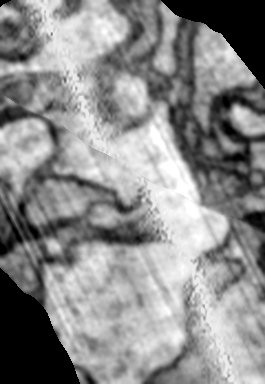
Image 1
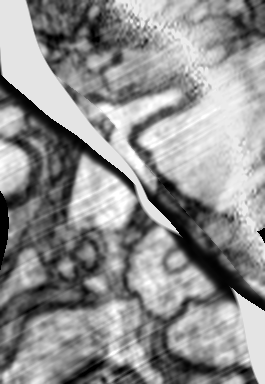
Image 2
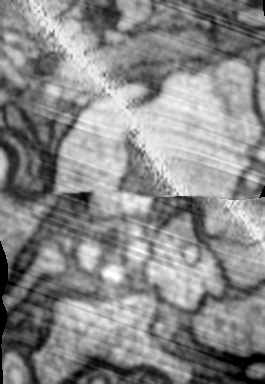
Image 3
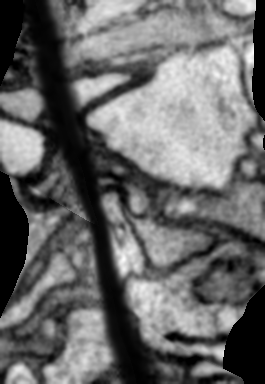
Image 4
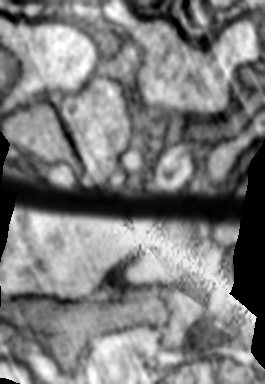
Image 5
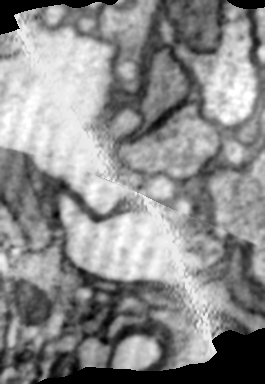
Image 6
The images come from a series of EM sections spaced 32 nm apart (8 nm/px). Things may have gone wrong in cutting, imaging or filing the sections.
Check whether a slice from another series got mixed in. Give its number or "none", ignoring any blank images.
none

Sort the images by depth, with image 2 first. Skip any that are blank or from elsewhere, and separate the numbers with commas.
2, 3, 4, 6, 5, 1

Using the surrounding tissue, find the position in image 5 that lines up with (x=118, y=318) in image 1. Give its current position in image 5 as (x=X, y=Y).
(x=61, y=229)

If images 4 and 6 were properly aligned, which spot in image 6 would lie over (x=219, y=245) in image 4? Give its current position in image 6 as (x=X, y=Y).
(x=164, y=40)

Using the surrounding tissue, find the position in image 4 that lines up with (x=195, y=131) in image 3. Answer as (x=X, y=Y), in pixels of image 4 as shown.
(x=188, y=118)

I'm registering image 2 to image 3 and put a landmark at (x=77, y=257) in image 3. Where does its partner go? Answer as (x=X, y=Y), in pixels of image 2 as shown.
(x=57, y=268)

